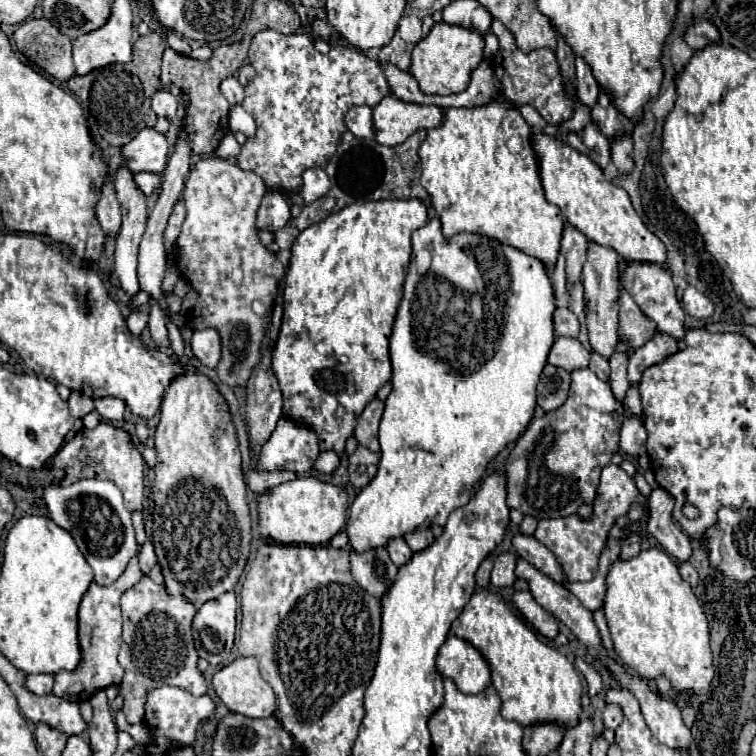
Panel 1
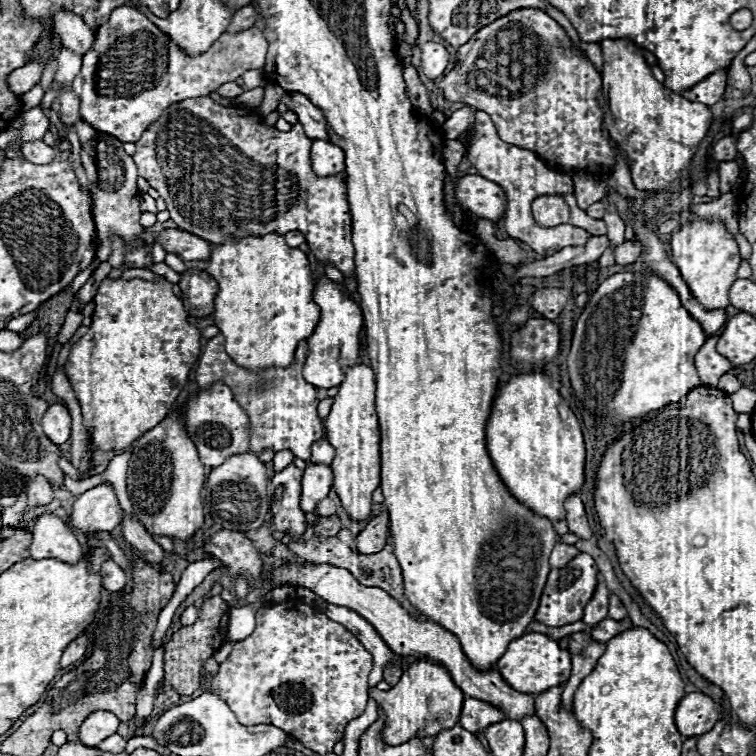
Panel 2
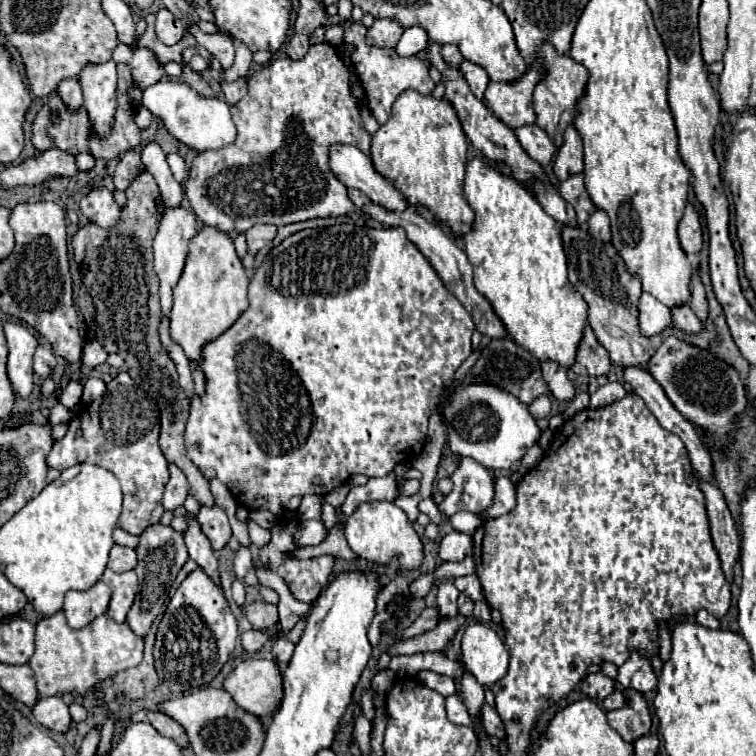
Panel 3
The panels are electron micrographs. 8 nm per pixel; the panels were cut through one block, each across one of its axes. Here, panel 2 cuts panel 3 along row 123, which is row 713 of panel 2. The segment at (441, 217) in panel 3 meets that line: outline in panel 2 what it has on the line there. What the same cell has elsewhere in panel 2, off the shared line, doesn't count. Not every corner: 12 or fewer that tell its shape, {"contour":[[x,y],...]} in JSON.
{"contour":[[414,660],[370,688],[390,746],[456,726],[464,694],[444,666]]}

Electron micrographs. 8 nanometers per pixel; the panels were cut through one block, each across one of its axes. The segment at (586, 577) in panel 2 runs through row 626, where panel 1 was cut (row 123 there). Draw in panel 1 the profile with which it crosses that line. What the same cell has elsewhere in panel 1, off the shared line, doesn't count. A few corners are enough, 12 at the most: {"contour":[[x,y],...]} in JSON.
{"contour":[[498,20],[502,92],[550,124],[574,116],[554,52],[528,54]]}

